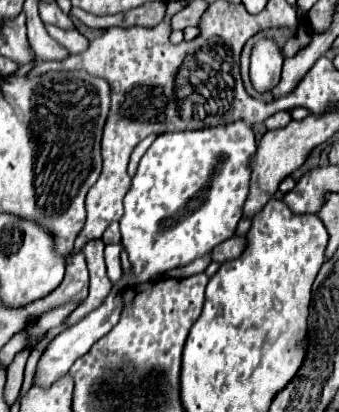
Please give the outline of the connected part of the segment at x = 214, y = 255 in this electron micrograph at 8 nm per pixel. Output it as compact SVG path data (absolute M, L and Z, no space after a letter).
M232 236L230 240L226 240L226 242L218 244L218 248L212 248L210 258L212 258L212 262L220 262L220 264L222 264L222 262L226 262L226 260L234 260L236 256L240 256L240 254L242 254L244 246L246 246L246 238Z

